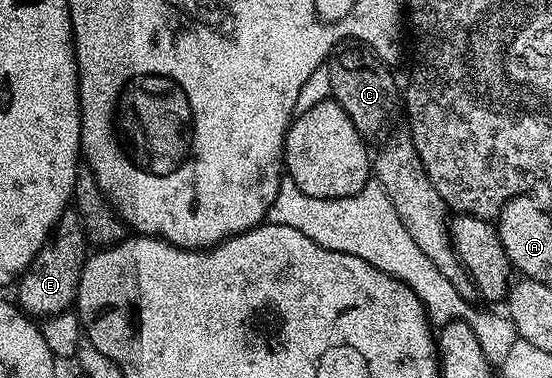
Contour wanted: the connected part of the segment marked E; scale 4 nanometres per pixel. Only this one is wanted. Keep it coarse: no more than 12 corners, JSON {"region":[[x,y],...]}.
{"region":[[64,211],[19,276],[32,317],[72,310],[89,258],[79,212]]}

